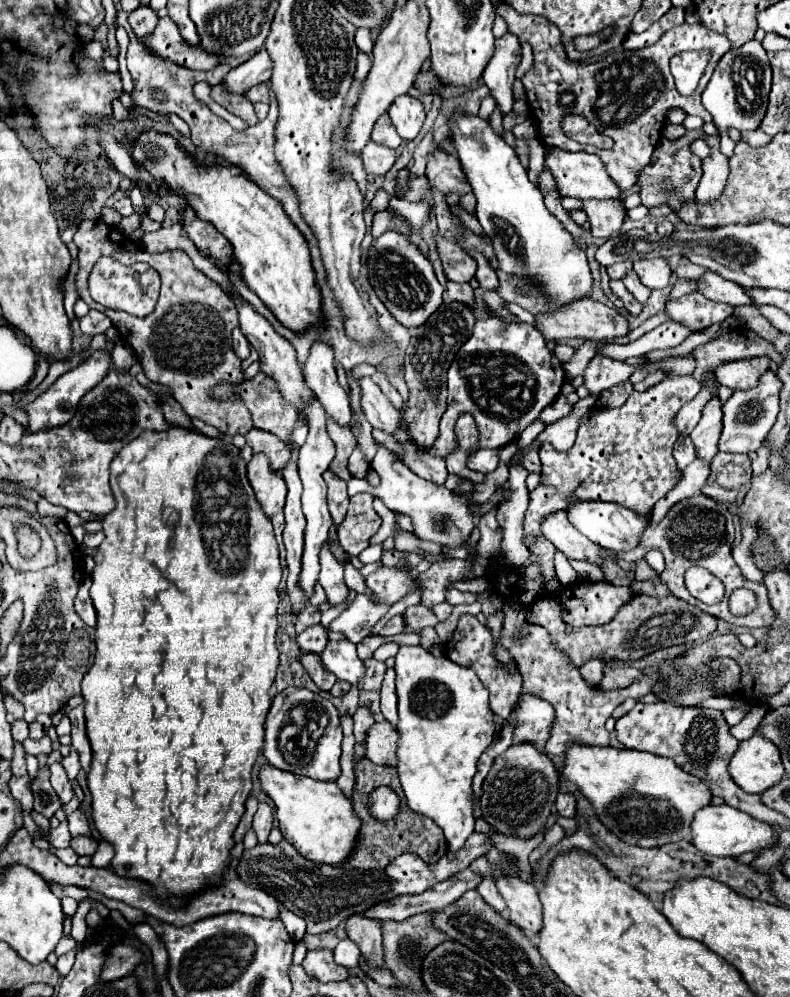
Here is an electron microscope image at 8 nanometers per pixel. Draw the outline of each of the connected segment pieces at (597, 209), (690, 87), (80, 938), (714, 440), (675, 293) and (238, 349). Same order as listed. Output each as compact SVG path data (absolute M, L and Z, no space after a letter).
M584 200L584 212L592 224L592 234L596 238L610 238L618 234L626 210L618 200Z
M680 52L678 56L672 56L670 72L674 76L678 94L690 96L696 90L708 64L708 56L710 52Z
M84 900L84 902L80 902L80 906L78 906L78 912L76 912L76 916L72 918L72 938L76 940L76 942L84 942L84 938L86 938L86 914L88 914L88 910L92 908L94 904L92 902L88 902L88 900Z
M718 396L710 398L710 402L704 406L702 418L698 426L690 432L690 438L696 446L696 456L702 460L712 460L718 454L718 438L720 438L720 424L722 424L722 404Z
M678 280L678 282L674 284L674 288L672 288L672 292L668 294L666 302L668 302L668 300L674 300L674 298L680 298L680 296L684 296L684 294L690 294L690 292L694 292L694 290L696 290L696 282L694 282L694 280Z
M234 328L234 332L232 332L232 348L240 360L246 360L250 354L250 344L248 344L246 336L240 332L240 328Z

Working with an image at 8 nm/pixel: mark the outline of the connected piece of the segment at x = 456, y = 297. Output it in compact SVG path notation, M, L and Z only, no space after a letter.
M448 282L448 298L454 300L454 302L460 302L460 304L466 304L468 308L476 308L476 298L474 298L474 292L470 288L470 284L454 284L454 282Z

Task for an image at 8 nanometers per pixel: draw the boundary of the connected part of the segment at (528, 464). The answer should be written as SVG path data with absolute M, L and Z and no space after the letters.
M530 450L530 452L526 452L524 454L524 458L522 458L522 466L528 470L528 472L536 472L536 474L540 474L540 458L538 458L538 452L536 450Z

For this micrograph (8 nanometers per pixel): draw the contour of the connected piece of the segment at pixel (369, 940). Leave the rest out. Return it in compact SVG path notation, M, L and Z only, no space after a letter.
M354 914L346 922L346 934L352 942L358 944L362 958L366 958L370 968L384 966L384 948L382 948L382 932L380 922L370 920L364 914Z

